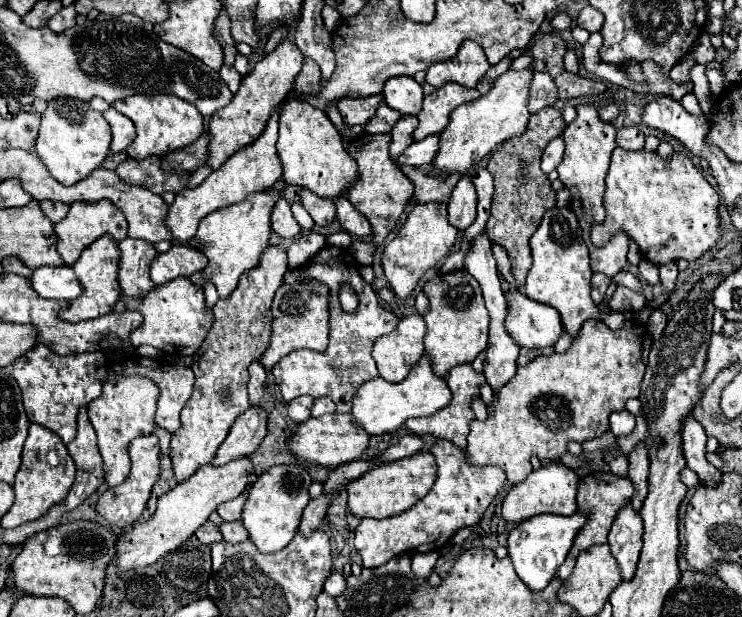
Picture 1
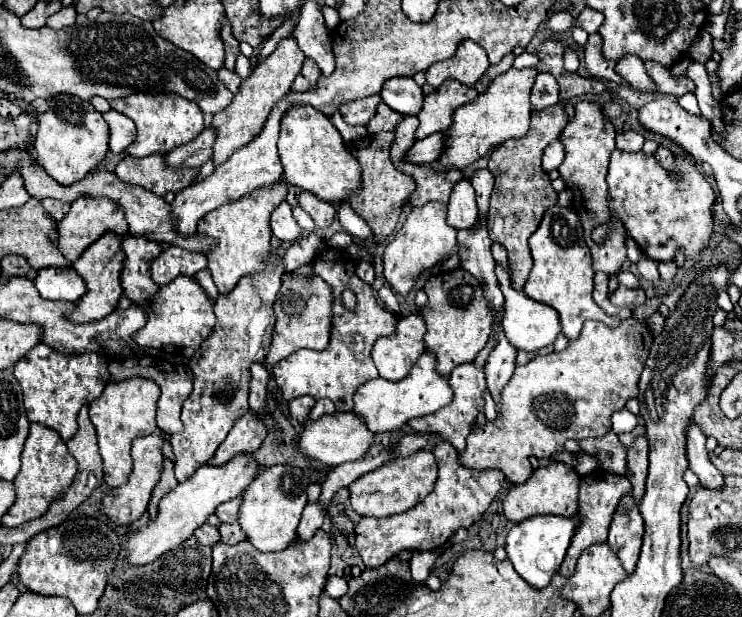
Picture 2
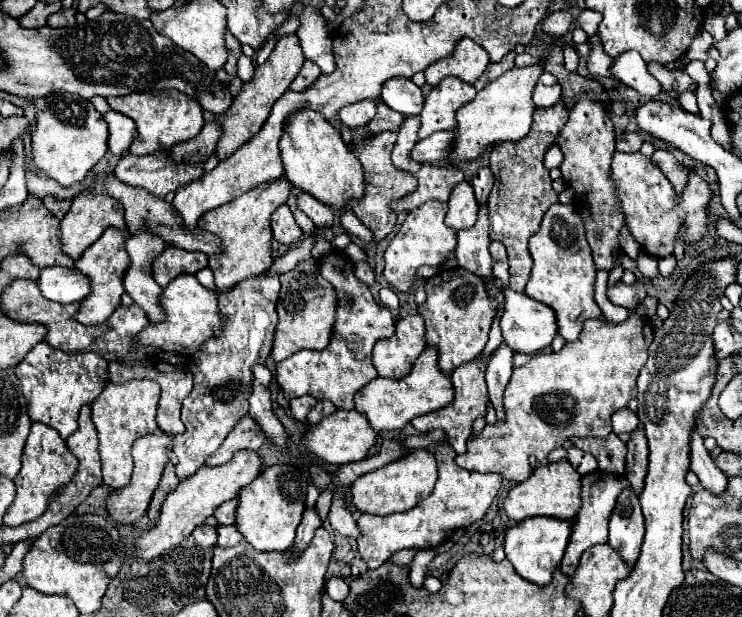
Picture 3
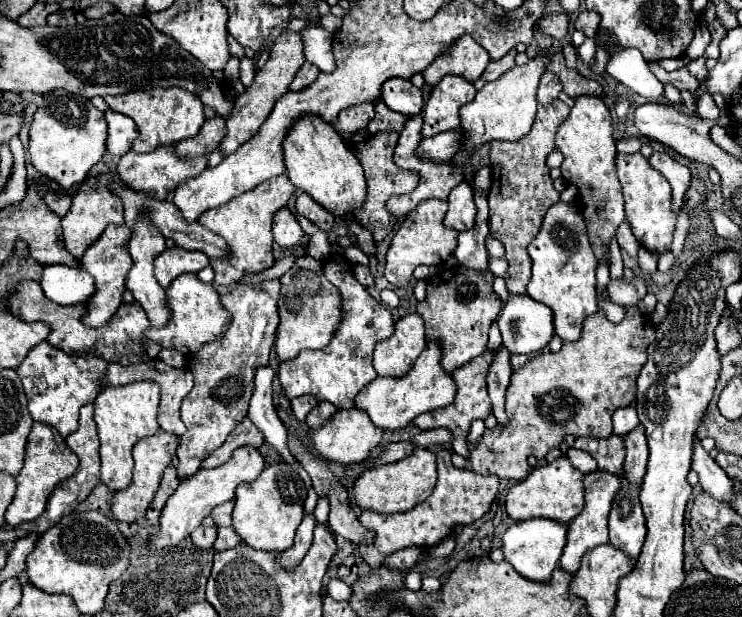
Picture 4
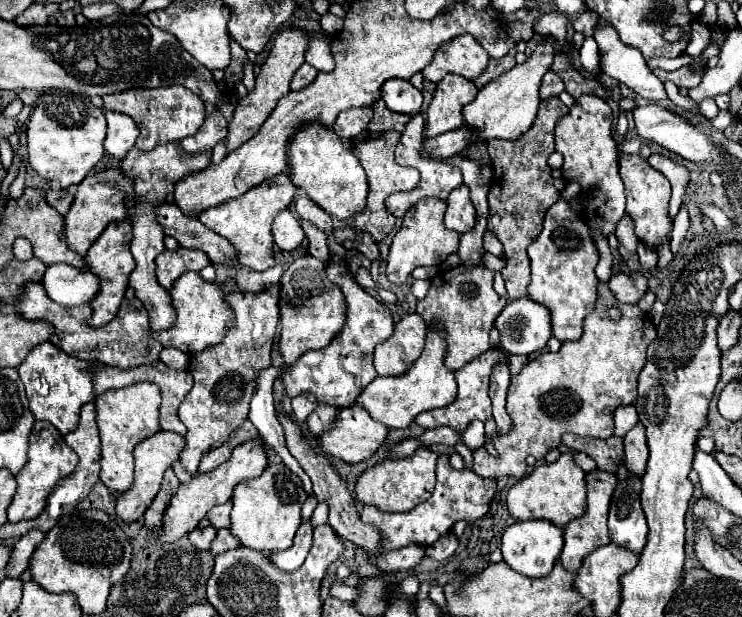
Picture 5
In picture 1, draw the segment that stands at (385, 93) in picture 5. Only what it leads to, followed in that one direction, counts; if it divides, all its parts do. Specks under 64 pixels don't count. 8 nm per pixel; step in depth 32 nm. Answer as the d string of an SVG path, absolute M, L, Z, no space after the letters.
M394 76L384 84L384 102L400 114L418 114L424 100L422 86L408 76Z

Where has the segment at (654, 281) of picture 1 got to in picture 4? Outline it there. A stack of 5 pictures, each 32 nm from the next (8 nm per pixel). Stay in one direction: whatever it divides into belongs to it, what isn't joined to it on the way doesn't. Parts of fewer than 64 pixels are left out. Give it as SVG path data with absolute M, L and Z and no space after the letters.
M640 248L640 252L638 252L638 266L640 266L640 270L644 274L648 274L648 276L656 274L658 272L656 270L656 262L658 262L658 256L652 256L652 252L648 252L646 248Z

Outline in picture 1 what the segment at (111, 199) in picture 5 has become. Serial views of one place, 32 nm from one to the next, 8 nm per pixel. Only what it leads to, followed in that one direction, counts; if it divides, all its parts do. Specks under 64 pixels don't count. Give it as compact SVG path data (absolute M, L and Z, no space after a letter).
M100 200L100 202L92 202L92 204L84 204L84 202L74 202L70 206L70 212L64 220L60 220L54 226L56 232L56 250L60 254L60 258L64 260L66 266L72 266L78 256L82 254L82 250L86 246L90 246L94 240L98 240L100 236L110 236L114 242L122 242L128 236L128 226L124 220L124 214L110 202L110 200Z

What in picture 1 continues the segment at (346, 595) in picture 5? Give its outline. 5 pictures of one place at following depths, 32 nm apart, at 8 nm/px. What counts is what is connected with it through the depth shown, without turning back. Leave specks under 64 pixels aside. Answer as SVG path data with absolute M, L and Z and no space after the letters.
M332 572L324 582L324 592L328 592L330 596L338 596L338 592L344 592L344 576L340 572Z

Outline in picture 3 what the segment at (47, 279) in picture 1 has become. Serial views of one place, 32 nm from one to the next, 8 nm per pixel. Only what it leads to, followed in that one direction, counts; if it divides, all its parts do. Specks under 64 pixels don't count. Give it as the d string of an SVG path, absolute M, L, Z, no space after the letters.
M62 266L42 268L40 278L36 282L44 298L62 304L84 300L84 296L90 292L88 278L80 274L76 268L62 268Z

